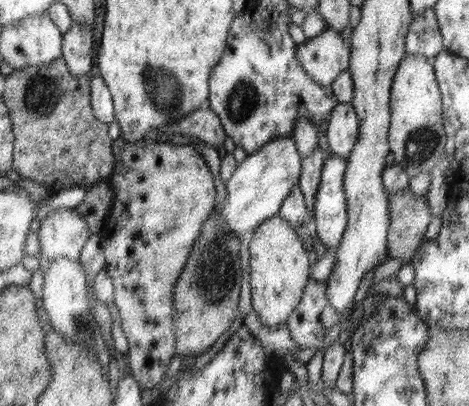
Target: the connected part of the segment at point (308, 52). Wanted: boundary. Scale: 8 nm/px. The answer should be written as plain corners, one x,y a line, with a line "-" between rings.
326,27
320,35
307,39
298,44
299,64
306,68
307,74
321,86
332,86
332,84
350,69
352,47
343,40
338,29

